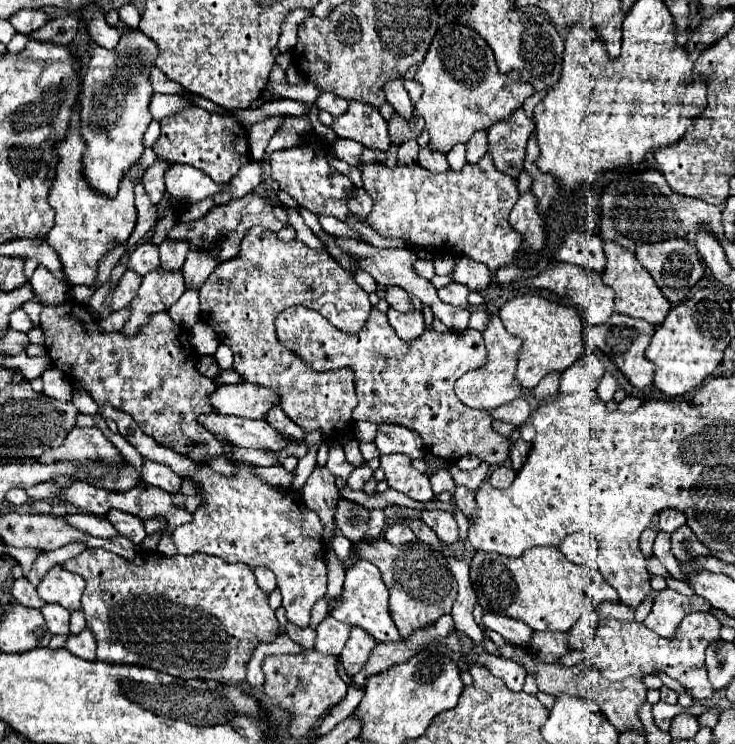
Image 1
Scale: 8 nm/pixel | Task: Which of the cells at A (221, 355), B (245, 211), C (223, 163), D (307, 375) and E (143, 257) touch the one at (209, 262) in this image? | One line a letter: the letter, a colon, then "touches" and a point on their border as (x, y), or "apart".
A: apart
B: touches (202, 248)
C: apart
D: touches (209, 276)
E: apart

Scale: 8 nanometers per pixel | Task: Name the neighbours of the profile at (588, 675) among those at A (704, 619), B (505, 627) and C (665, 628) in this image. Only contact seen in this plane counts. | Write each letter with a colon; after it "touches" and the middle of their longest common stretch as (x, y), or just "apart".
A: touches (609, 679)
B: touches (517, 645)
C: apart

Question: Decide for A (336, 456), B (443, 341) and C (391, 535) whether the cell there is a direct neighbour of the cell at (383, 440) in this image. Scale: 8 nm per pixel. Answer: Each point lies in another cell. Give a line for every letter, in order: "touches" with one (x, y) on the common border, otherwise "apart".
A: apart
B: touches (409, 429)
C: apart

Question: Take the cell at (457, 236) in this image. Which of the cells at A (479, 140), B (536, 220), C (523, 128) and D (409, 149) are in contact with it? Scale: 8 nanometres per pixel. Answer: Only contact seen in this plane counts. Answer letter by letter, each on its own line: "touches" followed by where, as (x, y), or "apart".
A: touches (477, 161)
B: touches (515, 229)
C: touches (500, 169)
D: touches (405, 164)

